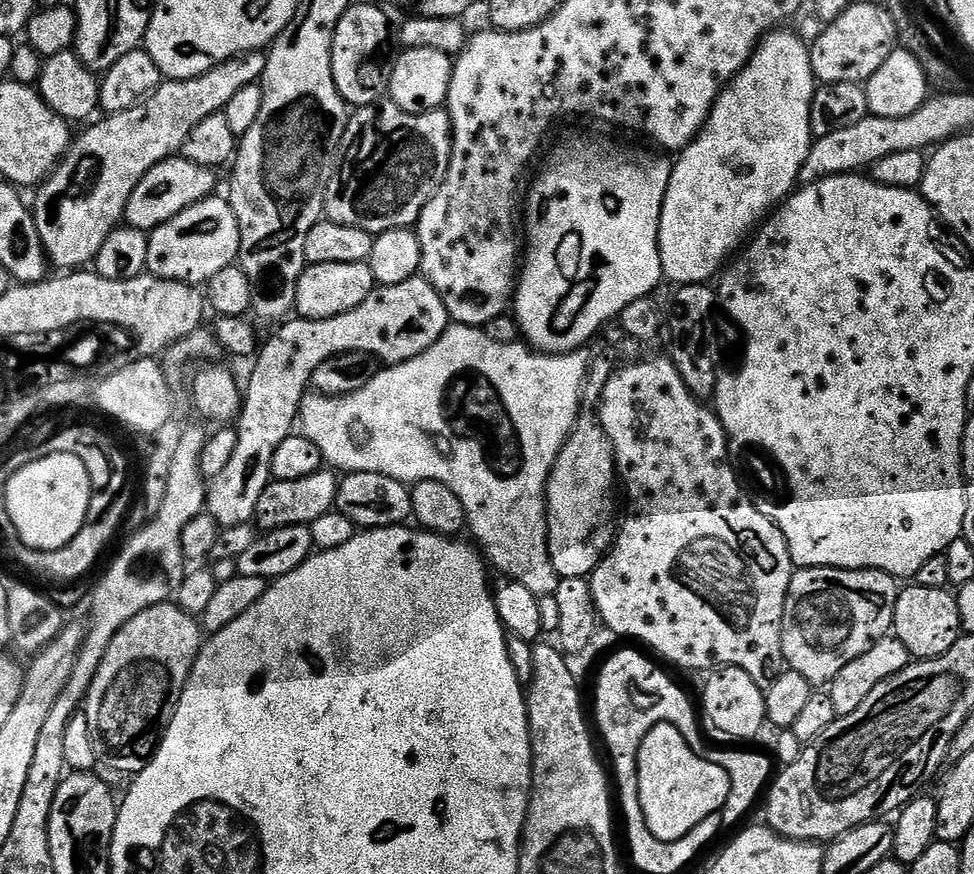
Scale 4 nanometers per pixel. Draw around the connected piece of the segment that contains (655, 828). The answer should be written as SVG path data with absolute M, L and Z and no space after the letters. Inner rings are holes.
M659 724L651 728L646 734L646 738L640 747L638 754L638 794L640 795L640 809L646 818L646 826L650 830L650 834L654 834L654 838L658 838L662 842L675 842L678 838L686 838L686 834L690 834L690 830L707 825L712 815L719 813L724 807L726 798L730 794L730 778L726 774L726 770L722 770L722 766L714 766L714 762L710 762L704 754L696 753L694 749L688 745L688 740L679 732L676 724Z

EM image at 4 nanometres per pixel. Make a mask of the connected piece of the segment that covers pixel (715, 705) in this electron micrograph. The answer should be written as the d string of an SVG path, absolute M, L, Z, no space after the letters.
M721 666L707 673L708 681L704 684L704 693L701 694L700 700L698 696L698 712L704 716L704 724L716 736L725 736L725 741L736 742L732 740L752 740L759 734L763 728L766 728L768 715L766 714L766 698L764 697L765 689L758 686L758 682L754 682L754 678L750 678L750 674L746 674L746 670L742 670L738 666Z

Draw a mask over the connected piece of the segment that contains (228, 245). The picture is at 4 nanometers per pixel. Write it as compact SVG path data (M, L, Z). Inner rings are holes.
M213 194L194 206L182 210L170 222L148 233L147 271L163 280L183 284L207 285L214 274L237 263L240 255L240 227L232 205L227 199Z

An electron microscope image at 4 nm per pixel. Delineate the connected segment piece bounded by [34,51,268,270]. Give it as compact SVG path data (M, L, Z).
M263 51L250 52L201 76L168 80L138 106L105 115L105 120L97 119L88 126L93 128L86 129L81 136L79 133L67 156L36 193L34 215L49 261L60 270L80 270L91 265L98 250L102 250L102 242L124 220L134 186L158 162L175 157L183 149L186 138L190 138L190 130L202 118L223 112L242 86L257 83L263 77L267 61Z

